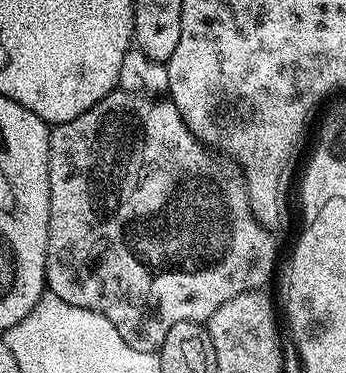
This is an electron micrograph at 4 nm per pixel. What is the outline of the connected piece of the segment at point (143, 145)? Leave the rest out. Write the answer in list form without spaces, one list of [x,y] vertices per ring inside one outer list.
[[[118,88],[105,95],[97,104],[93,104],[93,108],[81,112],[81,116],[77,116],[68,122],[58,123],[51,130],[51,139],[49,140],[49,238],[47,240],[47,255],[44,258],[46,289],[52,294],[61,296],[61,300],[65,300],[69,304],[89,308],[93,312],[105,316],[105,320],[109,320],[109,324],[113,324],[113,328],[117,328],[117,332],[121,332],[121,340],[125,340],[125,344],[129,344],[129,348],[137,348],[137,352],[156,353],[159,345],[165,340],[165,332],[169,332],[169,328],[173,328],[173,324],[181,324],[182,322],[206,323],[207,319],[213,316],[213,312],[217,312],[217,308],[221,308],[221,304],[225,304],[225,300],[233,300],[233,296],[244,294],[250,290],[263,290],[266,287],[266,282],[271,278],[271,273],[275,270],[275,238],[271,235],[274,233],[268,227],[261,226],[253,216],[244,183],[239,180],[230,182],[227,178],[218,178],[214,168],[211,167],[210,160],[207,159],[206,153],[208,154],[208,151],[191,135],[187,125],[181,120],[177,108],[170,100],[154,100],[152,97],[130,94],[127,90]]]

